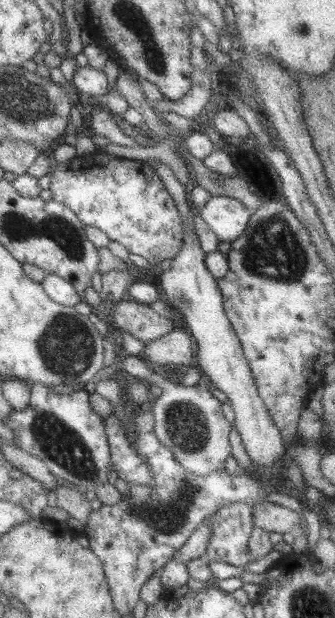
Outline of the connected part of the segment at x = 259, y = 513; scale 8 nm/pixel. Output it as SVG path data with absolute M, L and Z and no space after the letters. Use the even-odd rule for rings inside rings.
M267 500L257 501L251 505L253 508L252 524L257 528L262 528L269 533L279 532L282 535L287 532L298 533L301 517L297 512Z

